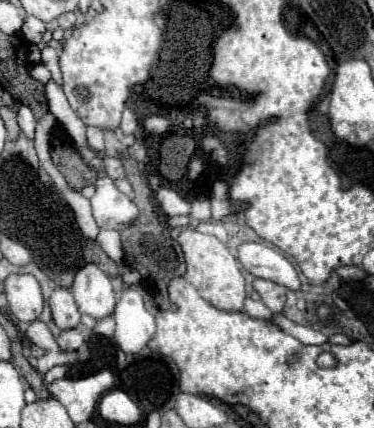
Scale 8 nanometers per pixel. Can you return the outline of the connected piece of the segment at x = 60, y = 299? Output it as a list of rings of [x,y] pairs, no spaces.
[[[58,288],[50,296],[50,310],[52,310],[52,320],[60,330],[72,330],[80,326],[80,312],[70,290]]]

